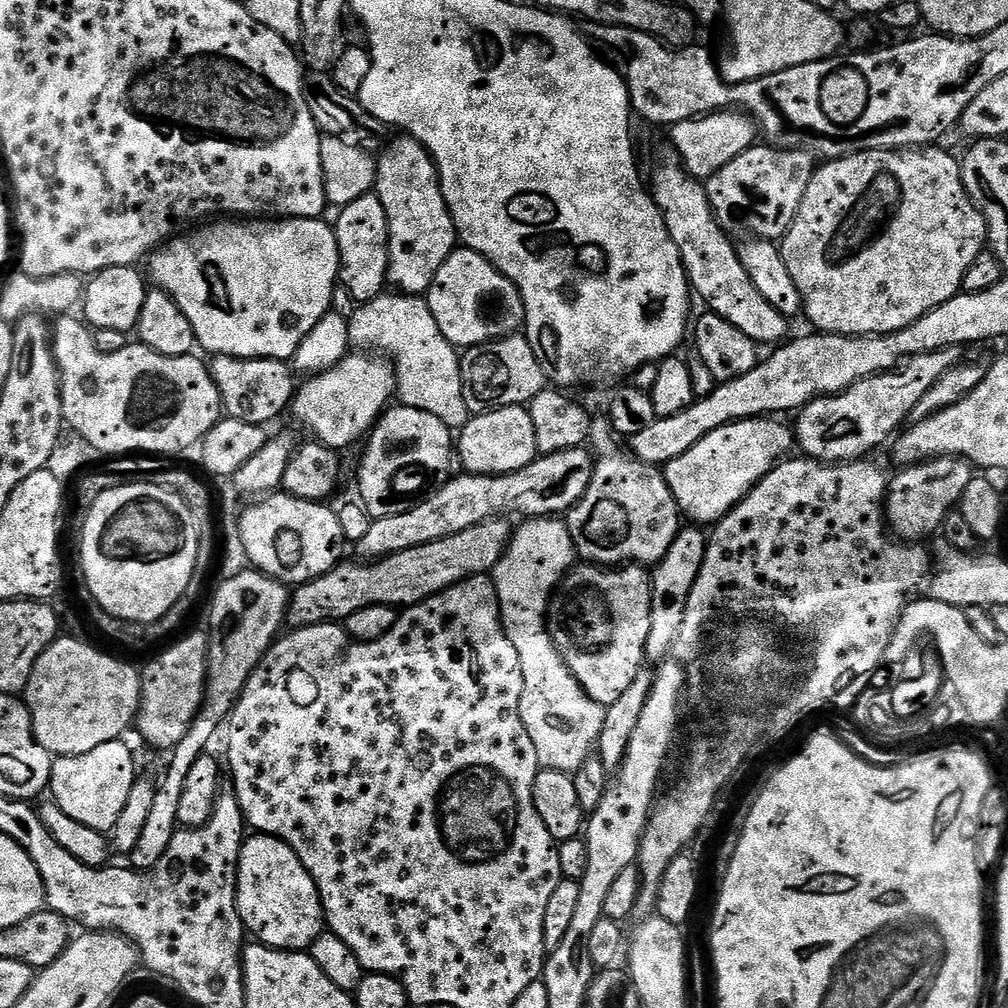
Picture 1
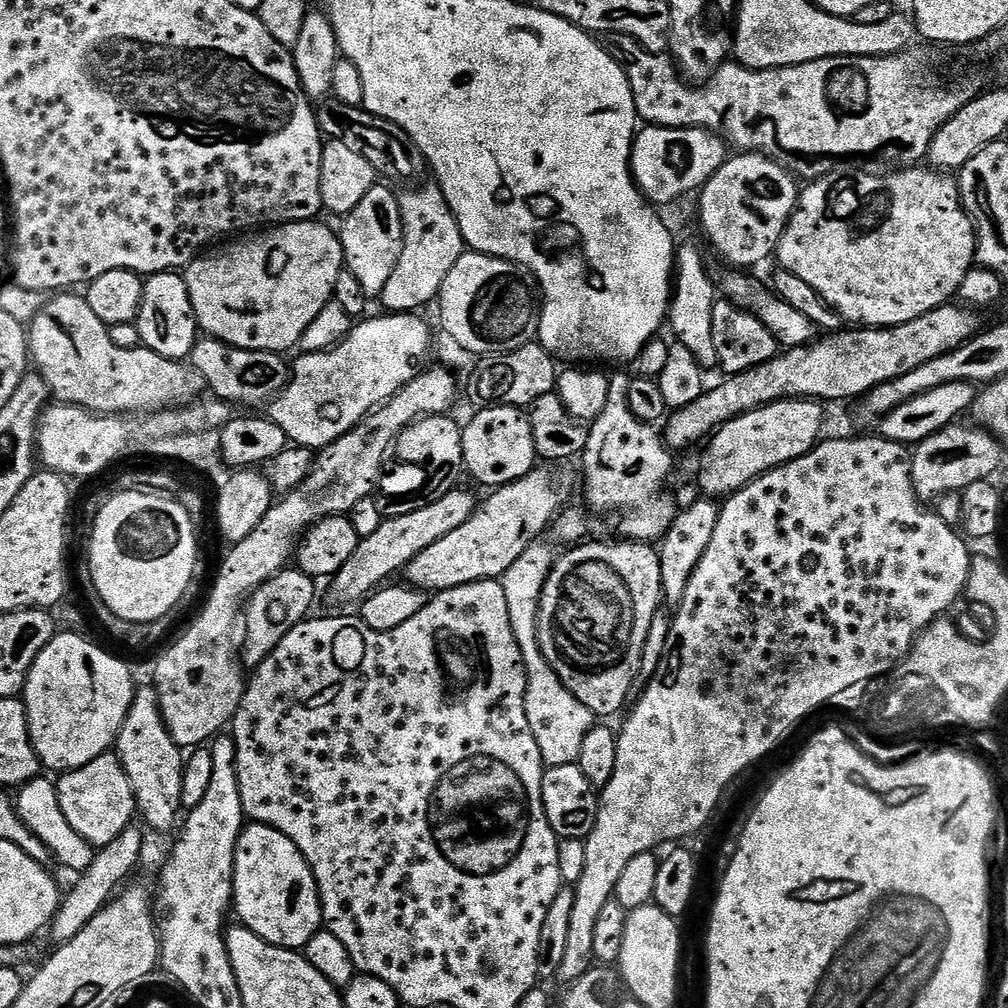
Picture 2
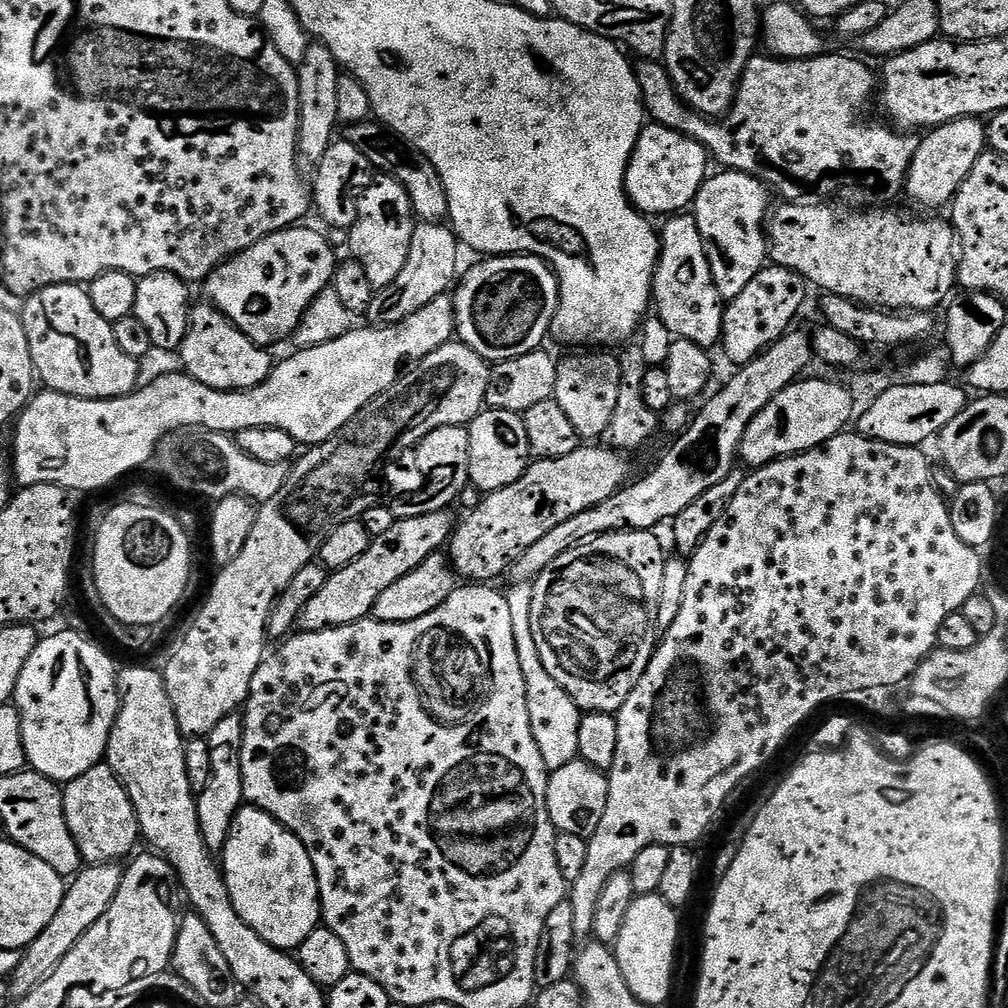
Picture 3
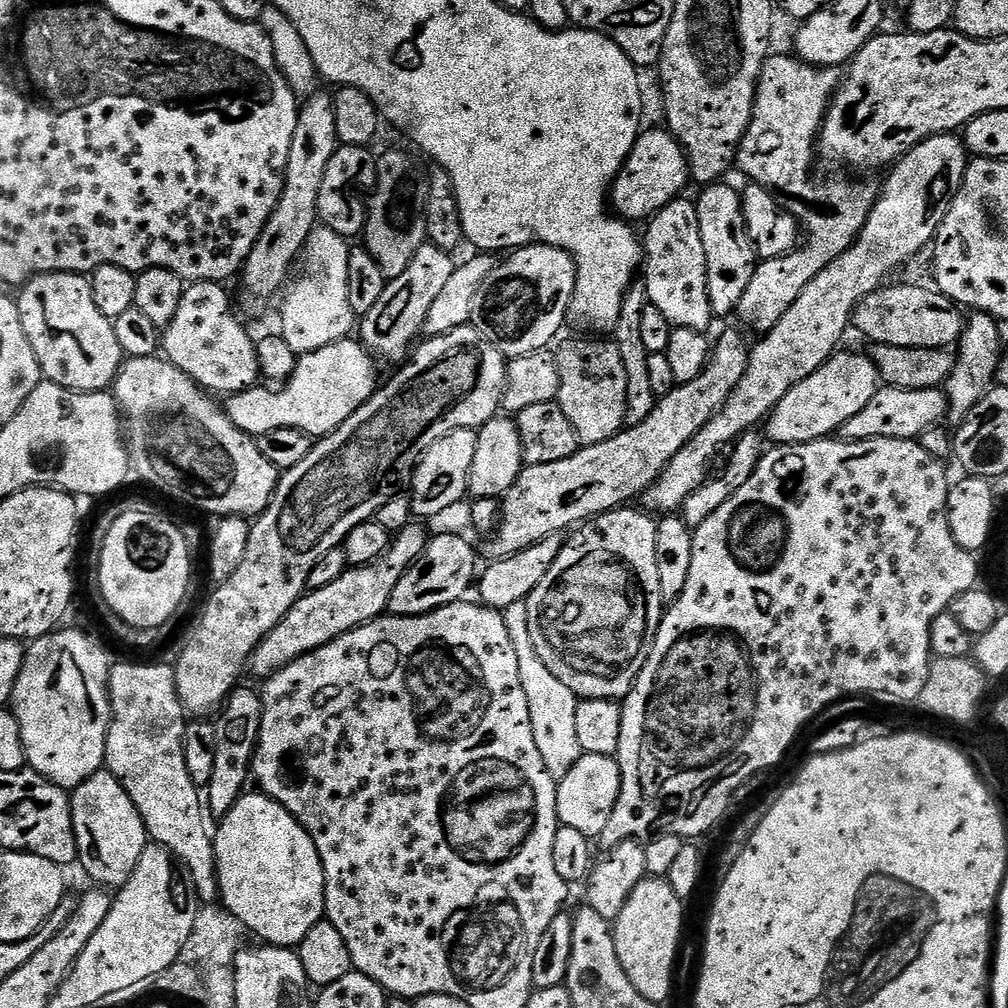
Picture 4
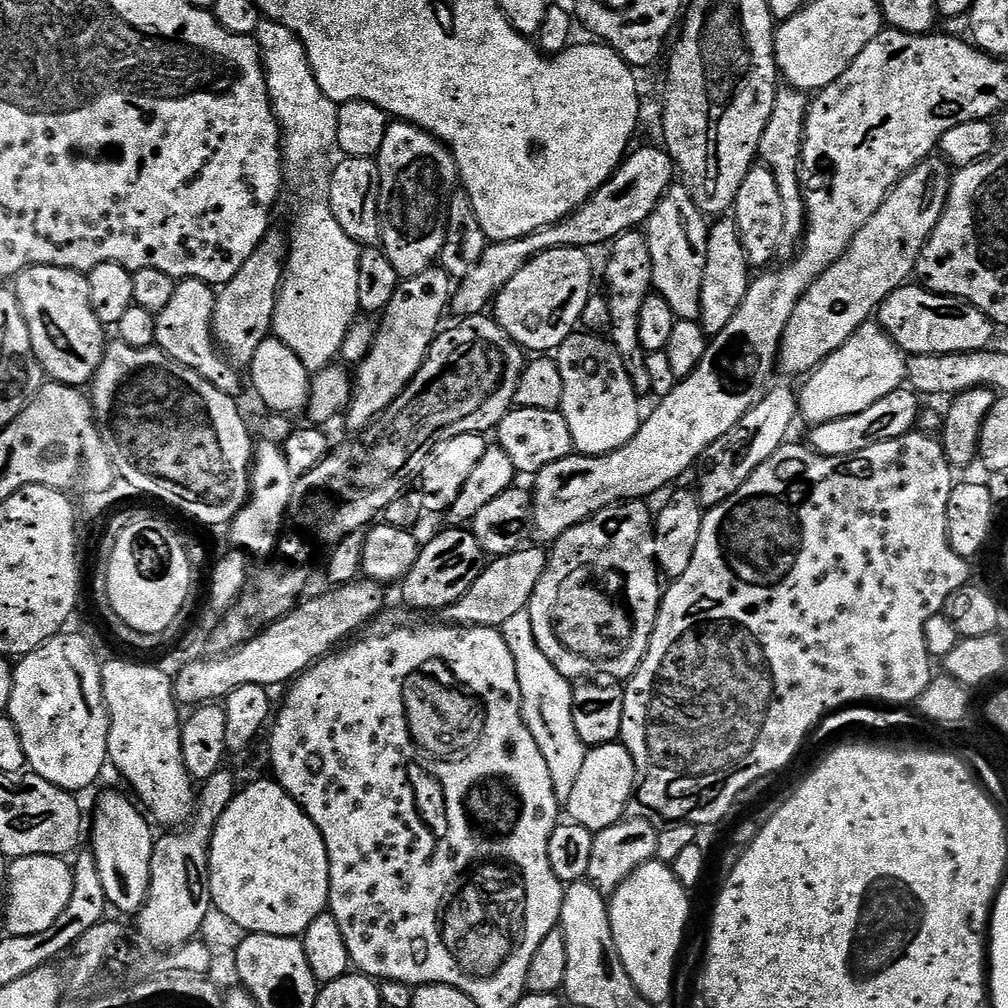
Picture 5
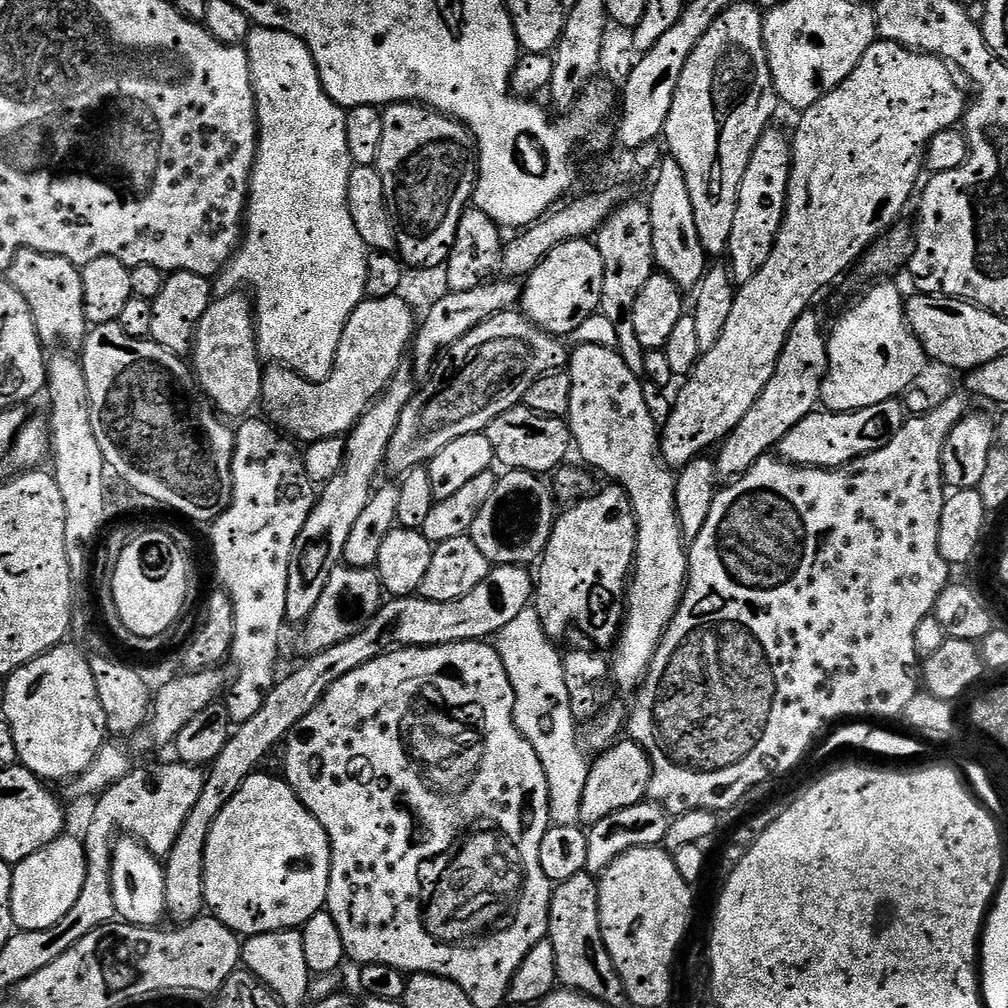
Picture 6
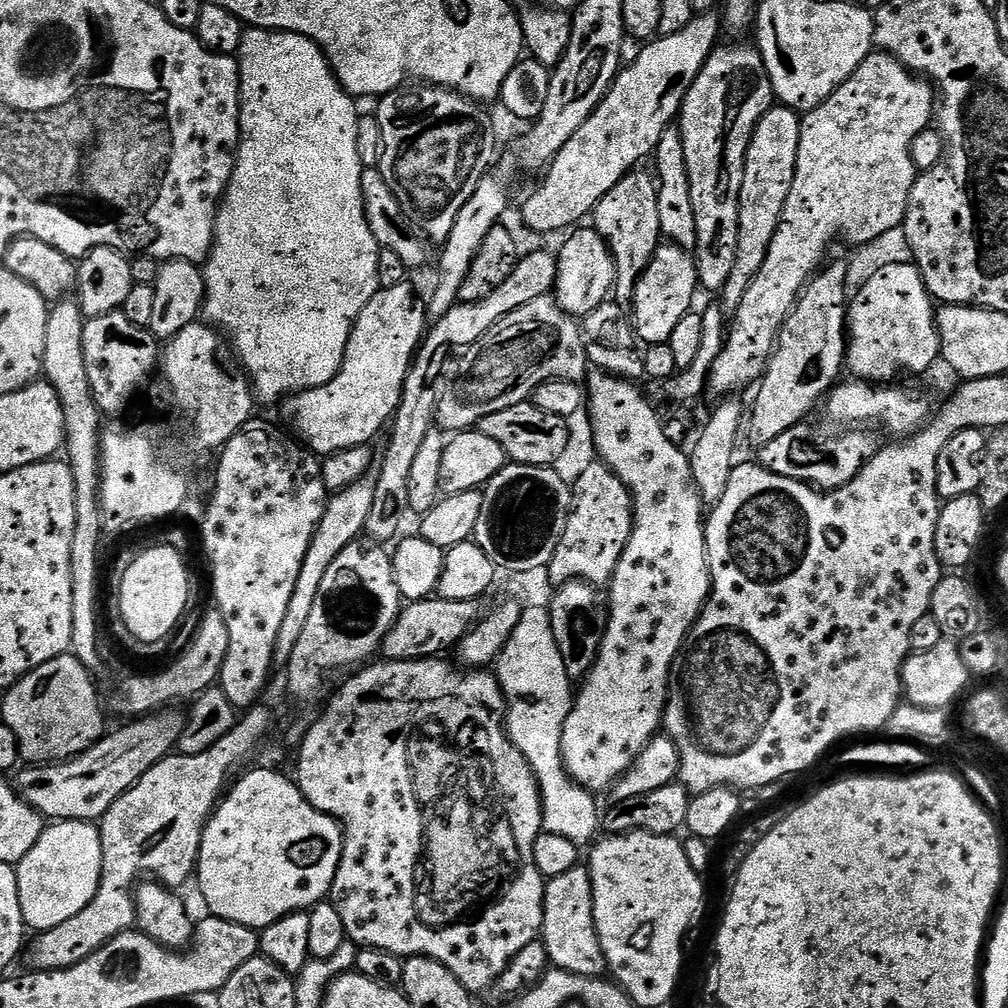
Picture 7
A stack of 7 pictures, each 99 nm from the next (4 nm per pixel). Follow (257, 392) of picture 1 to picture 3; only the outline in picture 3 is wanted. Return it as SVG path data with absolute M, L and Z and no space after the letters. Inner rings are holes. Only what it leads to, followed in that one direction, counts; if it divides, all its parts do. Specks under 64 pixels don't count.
M210 302L193 303L190 322L186 330L186 338L178 350L178 357L183 371L202 382L202 386L210 386L223 392L237 392L258 386L272 372L274 359L267 347L255 344L234 322L218 311Z

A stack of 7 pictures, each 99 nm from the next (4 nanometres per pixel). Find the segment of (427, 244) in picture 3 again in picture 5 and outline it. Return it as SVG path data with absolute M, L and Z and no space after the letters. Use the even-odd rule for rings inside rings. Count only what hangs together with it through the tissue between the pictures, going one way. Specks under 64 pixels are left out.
M431 266L420 274L414 274L399 281L388 305L379 317L379 319L381 318L380 329L379 326L375 329L369 352L365 354L361 362L355 365L352 401L349 402L346 409L350 427L356 428L355 430L367 429L376 417L381 416L392 405L394 398L398 398L398 394L402 394L402 390L412 381L414 374L418 374L430 346L436 341L436 337L441 331L440 319L443 318L444 311L446 313L449 311L453 291L454 284L447 270L439 266Z

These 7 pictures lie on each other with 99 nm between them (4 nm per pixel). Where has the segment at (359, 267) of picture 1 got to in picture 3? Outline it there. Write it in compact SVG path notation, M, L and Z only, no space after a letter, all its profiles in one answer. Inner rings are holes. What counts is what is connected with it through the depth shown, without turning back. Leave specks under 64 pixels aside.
M383 174L373 178L368 189L360 196L358 218L346 232L348 248L352 251L349 252L351 259L362 266L372 289L390 286L390 282L402 274L402 266L406 266L406 258L410 254L410 238L414 238L417 223L410 194L402 182Z

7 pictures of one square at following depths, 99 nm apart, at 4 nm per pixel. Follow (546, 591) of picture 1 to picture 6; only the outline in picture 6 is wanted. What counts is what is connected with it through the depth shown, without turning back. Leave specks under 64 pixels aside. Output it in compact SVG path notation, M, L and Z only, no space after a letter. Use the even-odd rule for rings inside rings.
M532 606L524 608L522 614L514 618L514 622L509 622L499 632L494 647L500 653L502 666L506 666L510 686L516 695L516 728L527 738L530 746L534 746L546 774L551 823L562 826L580 824L582 793L586 791L590 760L584 757L581 737L580 740L576 737L578 721L570 710L570 694L566 690L561 649L556 649L559 647L546 634L539 614Z

